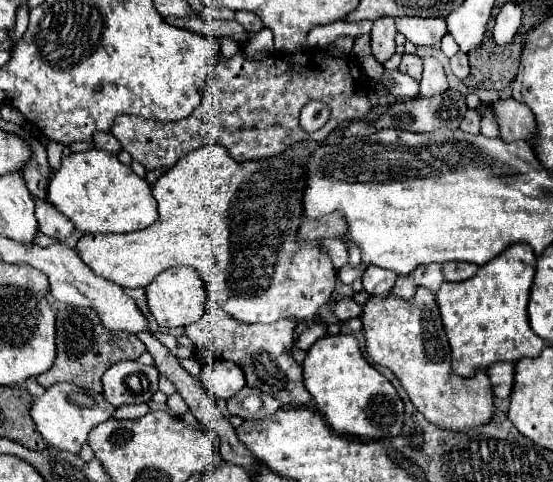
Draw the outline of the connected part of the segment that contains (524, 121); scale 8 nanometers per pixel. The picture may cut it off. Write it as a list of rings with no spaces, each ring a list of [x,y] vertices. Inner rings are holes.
[[[498,99],[492,103],[492,111],[496,115],[500,137],[504,141],[530,141],[534,137],[536,123],[532,111],[526,105],[514,99]]]

